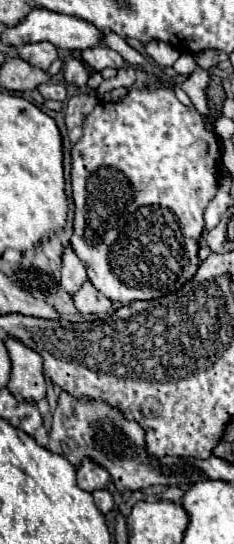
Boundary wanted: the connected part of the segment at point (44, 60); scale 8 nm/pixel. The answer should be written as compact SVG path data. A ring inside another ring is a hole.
M37 42L37 44L23 44L19 48L19 58L41 68L49 70L51 62L57 58L57 50L51 42Z

